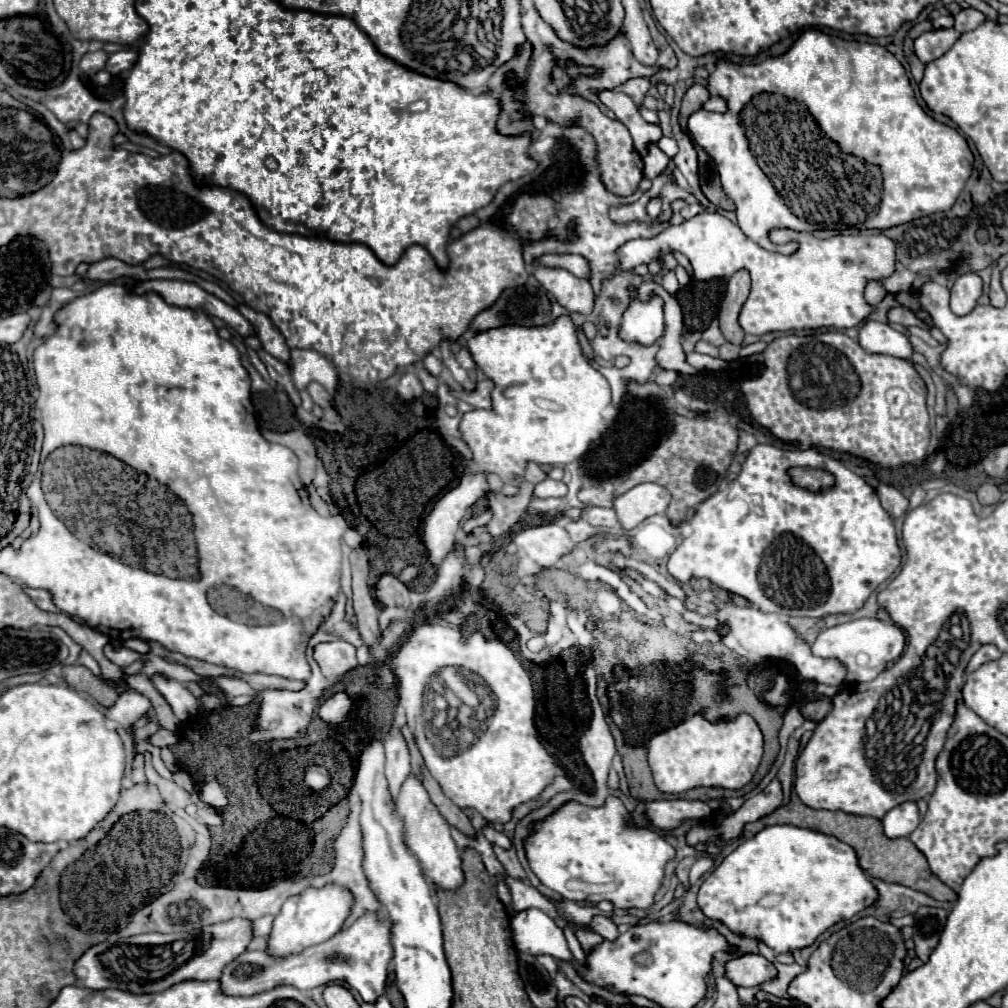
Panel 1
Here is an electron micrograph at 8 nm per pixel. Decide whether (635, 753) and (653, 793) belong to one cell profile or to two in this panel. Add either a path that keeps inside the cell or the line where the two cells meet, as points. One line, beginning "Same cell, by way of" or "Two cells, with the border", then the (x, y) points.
Same cell, by way of (638, 773)

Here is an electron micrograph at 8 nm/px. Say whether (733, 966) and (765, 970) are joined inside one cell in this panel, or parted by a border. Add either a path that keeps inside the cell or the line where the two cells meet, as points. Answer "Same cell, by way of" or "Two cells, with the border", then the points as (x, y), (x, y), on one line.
Same cell, by way of (749, 961)

